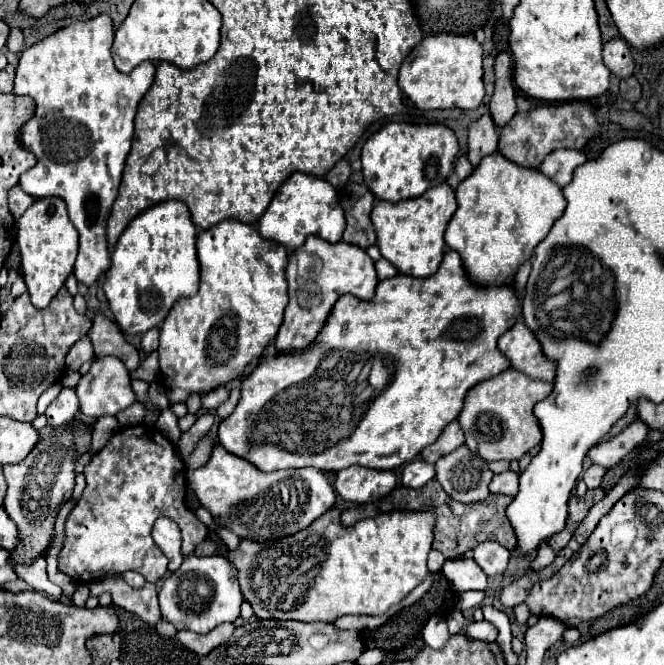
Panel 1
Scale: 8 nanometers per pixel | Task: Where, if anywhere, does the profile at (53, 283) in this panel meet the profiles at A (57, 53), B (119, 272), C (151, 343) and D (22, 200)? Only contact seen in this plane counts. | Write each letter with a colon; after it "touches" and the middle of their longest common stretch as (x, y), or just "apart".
A: touches (70, 222)
B: apart
C: apart
D: touches (25, 210)

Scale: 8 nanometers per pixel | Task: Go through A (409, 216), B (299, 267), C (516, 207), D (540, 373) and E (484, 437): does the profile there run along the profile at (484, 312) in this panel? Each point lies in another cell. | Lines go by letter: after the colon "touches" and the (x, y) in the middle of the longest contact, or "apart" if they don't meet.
A: touches (425, 276)
B: touches (329, 314)
C: touches (467, 276)
D: touches (500, 349)
E: touches (477, 384)

